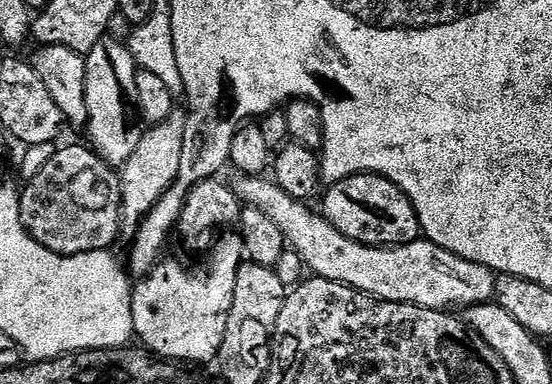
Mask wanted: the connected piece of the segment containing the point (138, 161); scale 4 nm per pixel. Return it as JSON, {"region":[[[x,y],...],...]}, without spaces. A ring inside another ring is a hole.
{"region":[[[174,109],[167,121],[150,126],[145,136],[139,141],[139,149],[131,153],[131,157],[120,168],[122,185],[121,218],[124,226],[136,229],[141,226],[142,219],[155,209],[159,197],[171,189],[177,180],[179,163],[183,158],[183,141],[189,128],[189,117],[184,110]]]}

